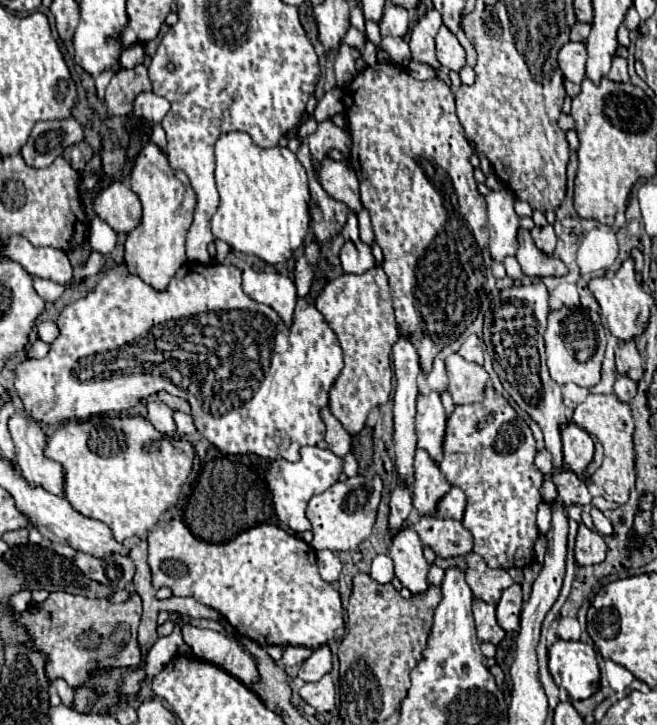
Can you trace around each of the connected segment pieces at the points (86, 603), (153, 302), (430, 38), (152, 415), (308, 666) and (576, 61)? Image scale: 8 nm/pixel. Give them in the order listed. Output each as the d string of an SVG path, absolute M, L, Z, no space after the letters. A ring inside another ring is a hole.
M52 592L46 602L34 604L24 610L24 618L38 618L26 622L28 632L34 638L30 644L34 650L48 654L48 680L64 678L72 688L82 686L86 676L94 668L116 668L132 666L138 668L142 654L138 648L138 624L142 614L142 602L136 592L130 592L130 598L122 604L112 604L106 598L86 598L72 596L66 592Z
M186 262L176 276L172 278L168 290L158 292L152 286L144 284L138 276L132 276L126 272L124 264L108 270L104 274L104 278L98 282L98 286L84 298L76 300L74 304L66 306L58 318L58 328L60 328L60 336L52 342L50 352L46 358L42 360L26 360L22 364L16 366L16 394L20 396L20 400L24 402L24 410L26 414L30 414L34 420L44 422L44 424L54 424L54 422L64 422L64 420L84 420L90 414L102 414L102 412L120 412L120 410L128 410L134 404L138 404L140 400L148 398L150 394L156 394L160 390L166 390L174 396L186 398L188 404L192 406L192 418L194 424L198 428L198 432L210 442L214 444L222 454L234 454L234 456L244 456L244 454L256 454L268 460L288 460L288 462L296 462L300 460L300 448L302 446L316 446L318 440L324 438L324 422L320 418L320 408L326 406L328 402L328 390L334 384L336 376L340 374L344 362L342 362L342 348L338 346L336 334L330 330L330 326L326 324L324 316L320 316L320 312L314 308L314 300L318 296L318 290L326 284L326 280L314 280L316 284L316 292L310 292L308 298L300 298L298 306L296 306L296 314L294 314L294 324L292 328L286 328L284 322L280 320L280 316L266 304L258 304L254 302L250 296L244 294L242 290L242 278L240 278L240 270L236 266L224 266L224 264L196 264L196 262ZM236 346L242 348L242 354L236 352Z
M436 10L426 12L424 18L416 22L412 28L412 38L410 38L410 50L412 50L412 60L428 64L432 70L438 72L440 62L436 60L434 54L434 38L438 28L442 26L442 16Z
M148 400L146 408L148 408L148 422L156 430L160 430L168 436L174 436L176 430L174 430L174 420L172 420L172 410L160 400Z
M324 644L320 648L316 648L312 652L312 656L308 660L302 662L298 676L304 682L318 682L324 674L328 674L332 670L332 658L330 658L330 648Z
M568 42L562 46L558 54L558 66L562 74L580 84L584 80L584 66L586 66L586 44L584 42Z

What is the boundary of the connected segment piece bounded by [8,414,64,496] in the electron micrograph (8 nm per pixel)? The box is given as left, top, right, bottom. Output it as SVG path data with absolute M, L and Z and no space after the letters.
M14 414L8 426L24 478L32 486L40 486L56 496L64 496L64 468L44 456L46 434L42 432L40 424L24 414Z

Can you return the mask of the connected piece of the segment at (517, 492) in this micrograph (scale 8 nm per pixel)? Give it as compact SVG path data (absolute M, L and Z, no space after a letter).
M486 386L482 402L456 406L452 416L448 418L444 438L444 460L440 462L440 470L450 482L450 486L464 490L468 504L462 524L474 536L474 552L480 554L490 568L508 570L520 564L518 558L528 560L528 564L534 560L534 542L540 536L536 526L536 508L542 500L540 486L544 480L544 474L534 466L534 456L536 442L528 424L492 386Z

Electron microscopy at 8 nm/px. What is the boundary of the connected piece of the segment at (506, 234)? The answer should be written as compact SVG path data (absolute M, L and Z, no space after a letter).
M498 190L486 196L488 204L488 228L490 228L490 256L502 262L506 256L514 256L518 248L520 218L514 212L512 192Z

